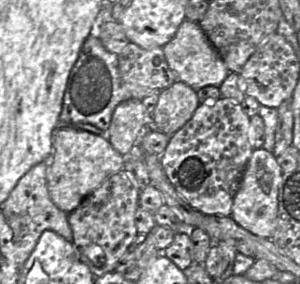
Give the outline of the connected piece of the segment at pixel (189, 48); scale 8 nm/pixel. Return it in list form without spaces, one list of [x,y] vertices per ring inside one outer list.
[[[185,19],[174,37],[162,48],[166,62],[177,75],[178,81],[186,83],[196,91],[209,85],[220,87],[230,73],[220,54],[197,22]]]

